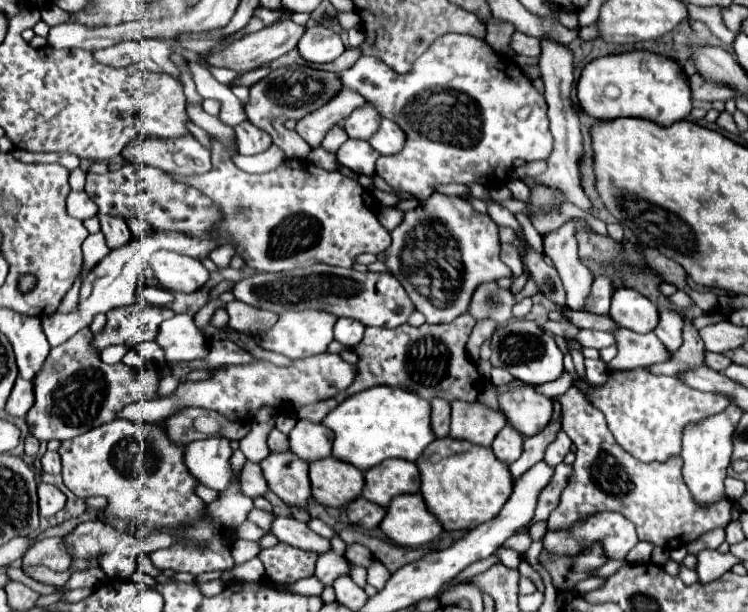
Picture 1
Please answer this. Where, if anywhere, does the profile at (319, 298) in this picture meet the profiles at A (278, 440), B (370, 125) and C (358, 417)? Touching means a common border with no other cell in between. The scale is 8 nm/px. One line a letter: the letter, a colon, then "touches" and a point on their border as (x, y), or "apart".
A: apart
B: apart
C: apart

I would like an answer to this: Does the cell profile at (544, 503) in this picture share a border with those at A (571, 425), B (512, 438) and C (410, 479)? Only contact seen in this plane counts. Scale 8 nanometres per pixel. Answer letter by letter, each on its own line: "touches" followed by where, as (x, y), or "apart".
A: touches (561, 493)
B: apart
C: apart

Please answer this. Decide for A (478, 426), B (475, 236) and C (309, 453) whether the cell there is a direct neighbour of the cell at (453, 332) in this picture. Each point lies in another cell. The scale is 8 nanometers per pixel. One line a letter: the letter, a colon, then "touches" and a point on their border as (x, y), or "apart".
A: touches (464, 400)
B: touches (446, 322)
C: touches (310, 420)

